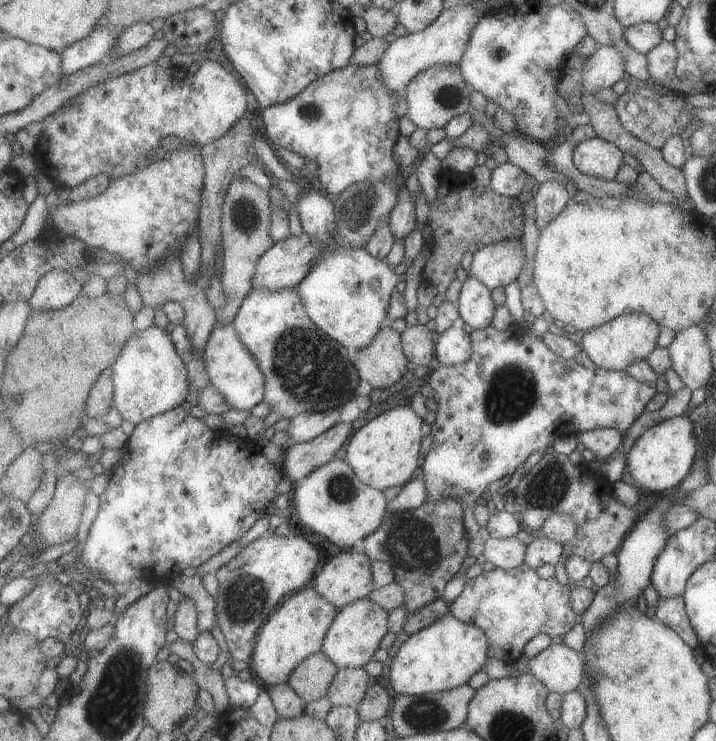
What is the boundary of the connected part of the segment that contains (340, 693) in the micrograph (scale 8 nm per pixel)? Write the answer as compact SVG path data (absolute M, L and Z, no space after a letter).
M364 667L341 669L330 689L329 697L336 706L359 707L366 702L375 679Z

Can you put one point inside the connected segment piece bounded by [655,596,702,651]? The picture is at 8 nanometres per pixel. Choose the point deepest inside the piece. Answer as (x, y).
(671, 612)

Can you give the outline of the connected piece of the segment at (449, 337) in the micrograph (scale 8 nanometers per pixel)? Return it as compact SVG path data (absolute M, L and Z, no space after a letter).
M452 328L441 334L437 343L437 356L446 366L460 366L474 356L473 335L464 329Z

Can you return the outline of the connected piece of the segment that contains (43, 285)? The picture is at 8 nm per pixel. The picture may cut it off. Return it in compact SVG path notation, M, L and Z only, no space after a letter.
M53 270L39 283L37 291L30 300L35 310L64 310L76 302L84 292L84 284L64 270Z

